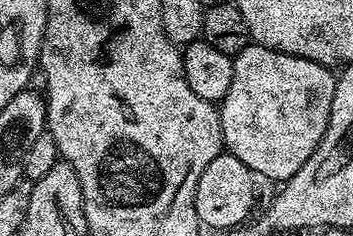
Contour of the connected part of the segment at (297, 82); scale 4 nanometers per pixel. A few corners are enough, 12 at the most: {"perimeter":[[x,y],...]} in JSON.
{"perimeter":[[254,42],[218,105],[224,149],[287,181],[319,149],[336,73]]}

